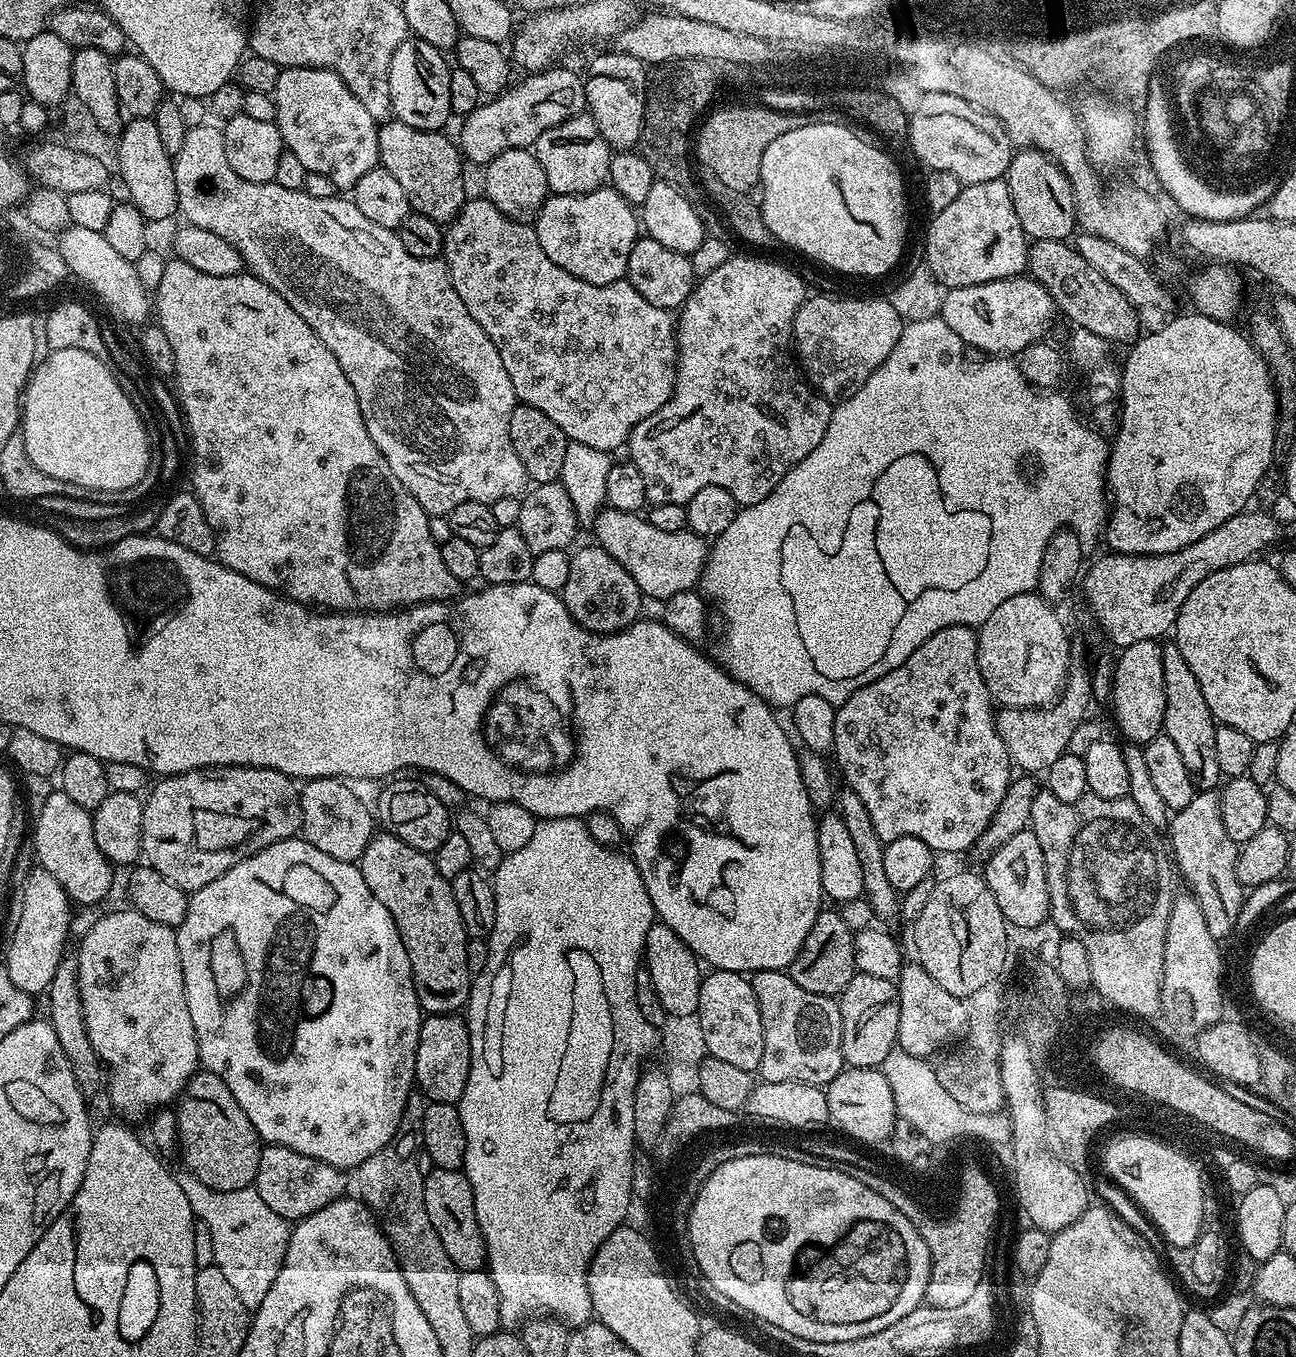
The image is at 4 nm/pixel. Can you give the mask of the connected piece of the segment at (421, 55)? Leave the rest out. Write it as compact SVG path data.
M409 38L394 50L394 58L390 58L390 102L392 103L392 115L406 126L414 126L418 130L430 130L439 132L445 126L444 123L452 116L450 106L450 64L444 61L443 51L440 48L430 46L424 40Z

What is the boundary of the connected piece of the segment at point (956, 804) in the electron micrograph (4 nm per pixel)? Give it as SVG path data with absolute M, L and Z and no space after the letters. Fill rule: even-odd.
M955 624L949 628L938 630L902 666L890 670L882 678L862 686L846 702L836 709L834 718L834 757L836 764L840 767L840 772L844 775L843 783L847 787L853 788L862 798L866 805L866 814L870 814L870 822L874 822L874 830L882 842L893 840L894 838L906 838L916 836L922 842L926 842L933 850L933 853L940 852L964 852L975 849L978 838L986 830L986 826L994 818L998 806L1002 802L1004 795L1008 792L1008 786L1014 779L1014 765L1012 757L1008 755L1008 747L1002 742L1000 732L996 728L996 717L994 715L994 701L988 692L986 682L978 670L976 661L976 632L967 628L964 624Z

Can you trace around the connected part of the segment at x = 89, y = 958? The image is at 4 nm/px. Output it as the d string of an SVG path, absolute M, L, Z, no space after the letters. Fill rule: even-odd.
M135 910L127 911L106 913L101 920L94 921L81 938L80 949L74 953L76 994L82 1006L86 1034L90 1034L90 1046L94 1046L101 1065L109 1072L108 1100L113 1110L124 1116L144 1116L163 1109L163 1104L172 1099L173 1103L201 1063L198 1038L186 1002L176 929L162 926L162 922L150 922L150 918Z

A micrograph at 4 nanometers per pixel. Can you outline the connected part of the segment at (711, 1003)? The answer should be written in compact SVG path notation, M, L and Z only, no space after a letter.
M712 970L701 979L696 1016L700 1020L699 1039L711 1047L714 1058L731 1062L738 1070L759 1073L764 1049L762 1014L758 1010L758 998L752 989L752 981L743 972Z

